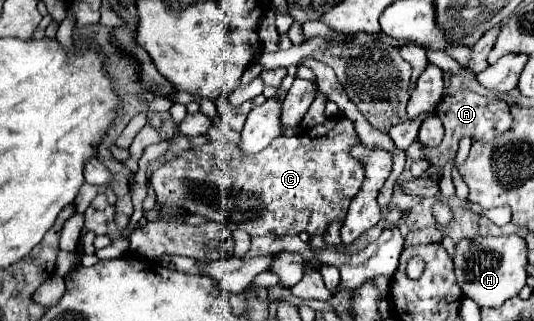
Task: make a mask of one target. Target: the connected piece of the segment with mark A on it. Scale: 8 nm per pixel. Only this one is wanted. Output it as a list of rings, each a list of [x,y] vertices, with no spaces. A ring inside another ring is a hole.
[[[457,91],[455,95],[445,97],[439,103],[439,119],[445,125],[445,137],[439,147],[431,149],[425,147],[425,153],[429,161],[437,167],[443,167],[449,159],[457,155],[457,145],[461,137],[475,137],[477,141],[493,141],[497,135],[505,133],[511,127],[511,115],[509,115],[509,105],[503,101],[493,101],[483,95],[477,95],[473,91]]]

